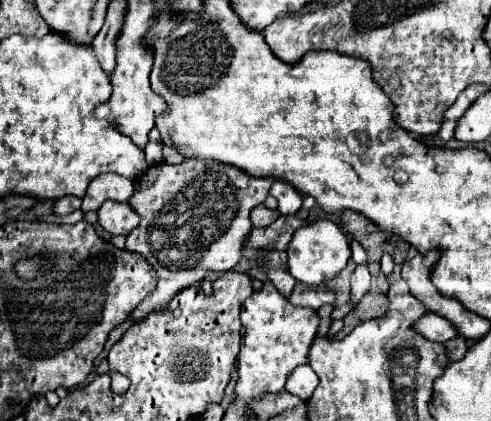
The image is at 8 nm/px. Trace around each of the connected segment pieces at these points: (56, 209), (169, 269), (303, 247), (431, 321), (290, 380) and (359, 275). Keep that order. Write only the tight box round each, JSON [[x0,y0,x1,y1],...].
[[53,195,81,215],[125,159,273,323],[287,219,351,285],[415,313,459,343],[285,365,319,401],[351,265,371,303]]

